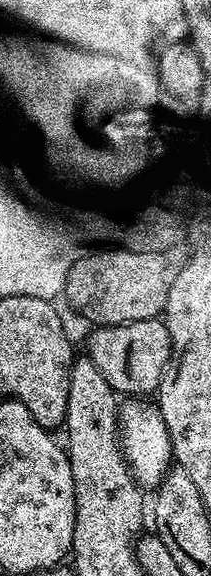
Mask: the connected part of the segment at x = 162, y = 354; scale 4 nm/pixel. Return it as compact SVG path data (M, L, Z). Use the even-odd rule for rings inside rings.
M166 324L125 325L121 329L100 328L91 337L89 356L97 371L116 394L128 393L131 399L147 399L163 384L173 361Z

